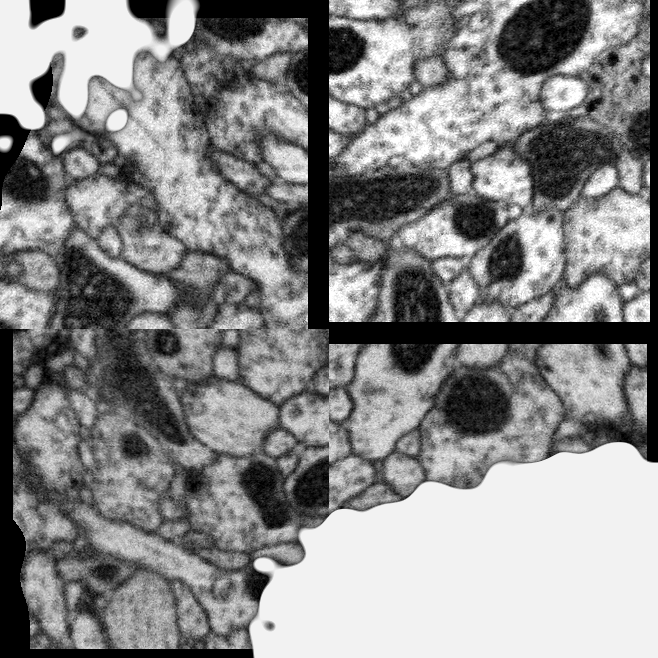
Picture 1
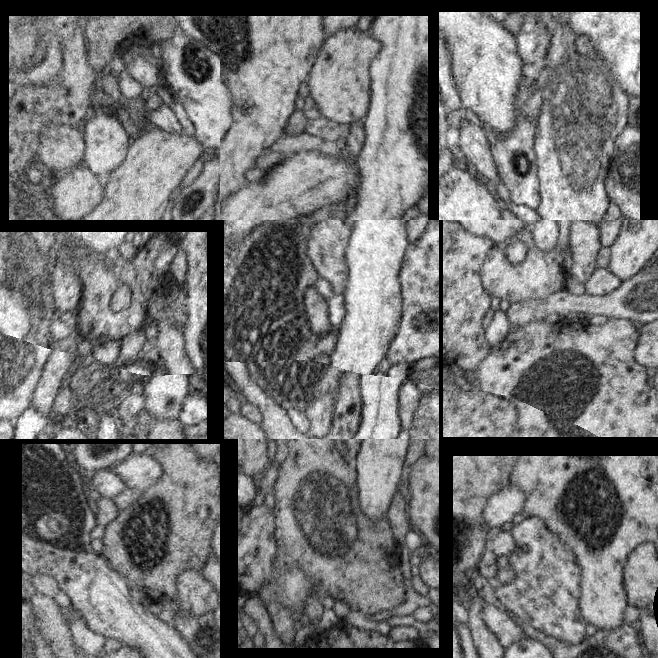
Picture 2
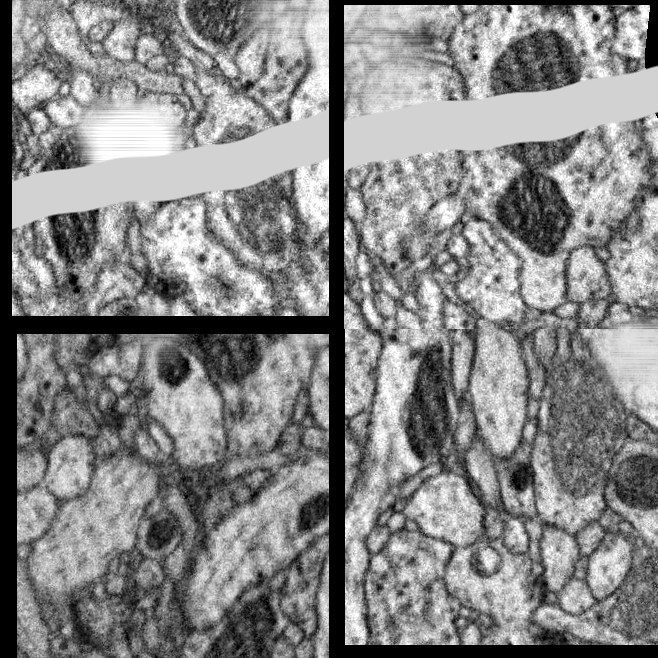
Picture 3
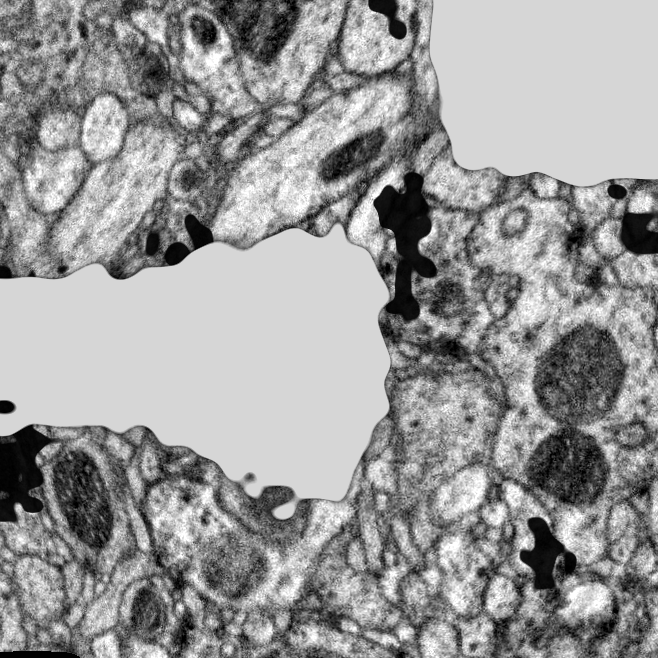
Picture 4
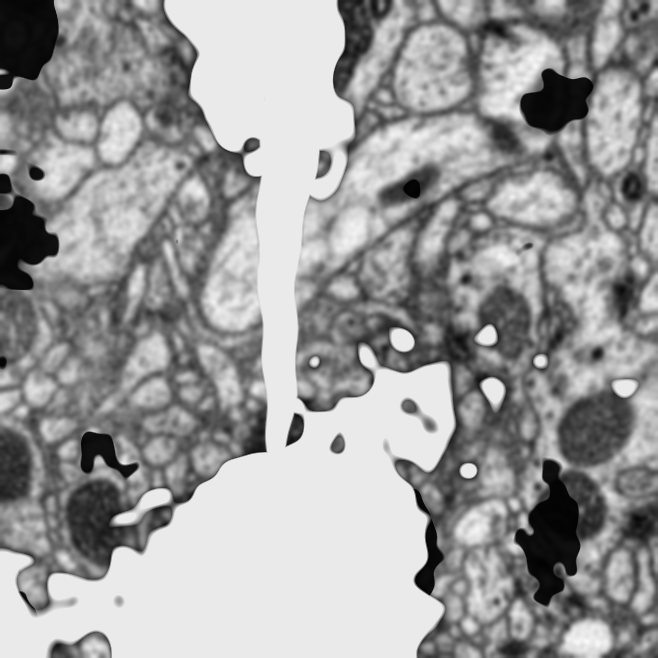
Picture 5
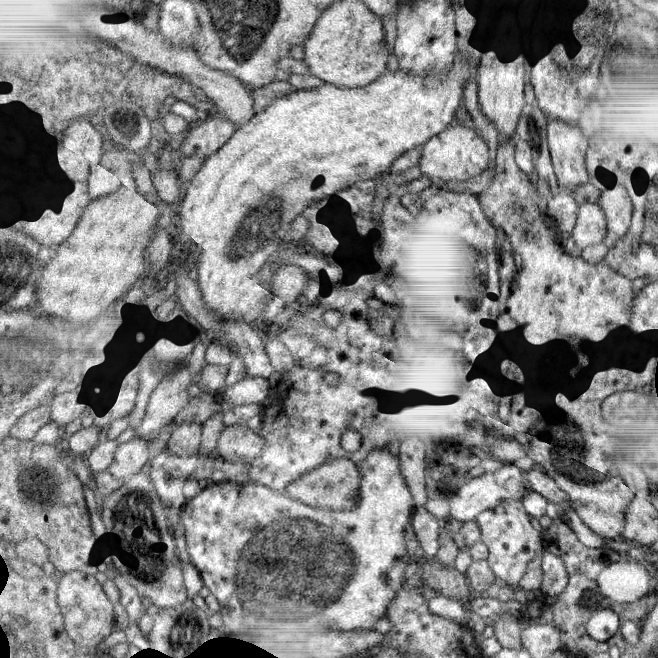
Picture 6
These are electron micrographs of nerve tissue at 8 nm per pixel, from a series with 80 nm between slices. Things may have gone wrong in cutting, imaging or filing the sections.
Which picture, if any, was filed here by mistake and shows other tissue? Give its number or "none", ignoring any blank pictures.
1

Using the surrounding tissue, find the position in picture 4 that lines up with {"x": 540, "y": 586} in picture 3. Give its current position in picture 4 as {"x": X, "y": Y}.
{"x": 577, "y": 231}

